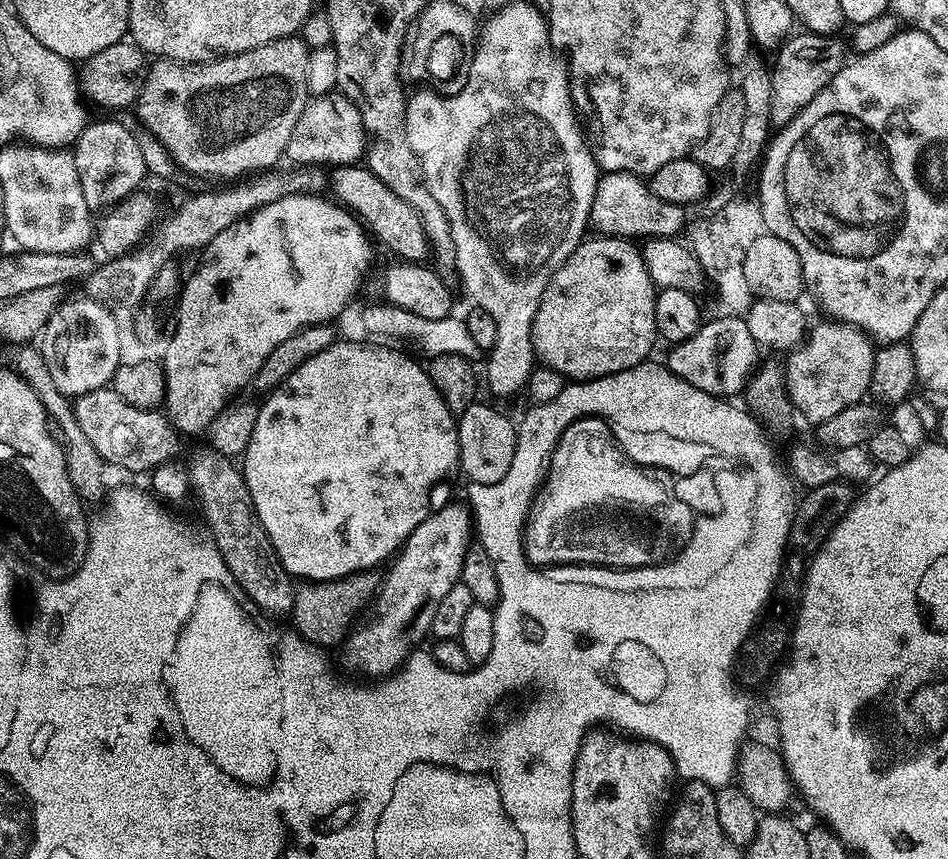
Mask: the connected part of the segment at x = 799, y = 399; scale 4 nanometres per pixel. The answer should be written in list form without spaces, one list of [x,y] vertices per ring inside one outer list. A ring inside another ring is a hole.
[[[824,322],[816,329],[811,329],[810,335],[795,350],[787,353],[788,361],[783,361],[784,386],[793,409],[809,420],[812,426],[826,422],[826,418],[834,418],[846,410],[846,406],[861,403],[869,395],[872,387],[872,371],[874,370],[874,344],[868,334],[853,327],[852,324],[839,322]]]

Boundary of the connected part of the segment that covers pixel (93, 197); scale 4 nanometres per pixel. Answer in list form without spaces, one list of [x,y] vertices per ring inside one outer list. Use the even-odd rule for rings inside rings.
[[[116,118],[93,119],[82,130],[74,145],[74,155],[78,166],[78,182],[82,182],[82,198],[86,198],[89,210],[107,210],[143,185],[140,183],[146,179],[146,169],[137,137],[135,131],[120,125]]]

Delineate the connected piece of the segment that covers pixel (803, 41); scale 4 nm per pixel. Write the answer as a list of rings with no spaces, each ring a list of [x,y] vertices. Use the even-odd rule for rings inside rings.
[[[804,30],[797,34],[792,34],[787,37],[779,45],[780,53],[776,56],[776,61],[771,61],[771,97],[770,97],[770,120],[771,127],[779,130],[788,125],[795,116],[800,114],[800,111],[805,108],[811,100],[816,97],[820,91],[829,84],[836,75],[845,67],[846,59],[844,60],[844,48],[846,52],[846,44],[840,41],[839,35],[835,36],[819,36],[813,32]]]

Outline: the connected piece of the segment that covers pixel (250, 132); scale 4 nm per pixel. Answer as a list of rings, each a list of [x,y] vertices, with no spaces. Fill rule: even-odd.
[[[299,35],[287,36],[286,38],[278,38],[274,42],[266,42],[266,46],[258,46],[254,50],[246,50],[239,52],[233,56],[221,56],[213,58],[207,62],[198,64],[181,64],[174,60],[157,59],[156,64],[147,69],[144,77],[144,83],[140,85],[140,96],[134,105],[134,113],[139,120],[143,129],[153,135],[160,143],[165,146],[166,150],[171,154],[177,165],[185,173],[191,174],[196,178],[202,176],[238,176],[234,178],[244,178],[250,174],[260,174],[265,170],[275,169],[279,160],[285,159],[284,151],[290,142],[290,134],[294,134],[294,122],[298,122],[298,118],[302,114],[302,110],[308,105],[310,93],[307,86],[307,62],[310,49]]]

